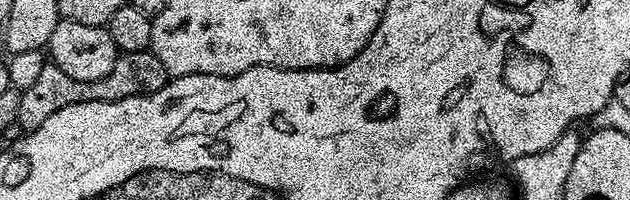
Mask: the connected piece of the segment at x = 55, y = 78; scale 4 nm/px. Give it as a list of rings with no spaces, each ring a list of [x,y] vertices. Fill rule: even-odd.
[[[150,50],[145,52],[120,52],[115,60],[113,70],[105,74],[105,78],[97,78],[93,82],[81,82],[77,78],[69,78],[65,70],[50,62],[41,70],[37,82],[29,86],[29,90],[19,93],[21,110],[17,121],[18,127],[24,133],[33,131],[45,118],[57,114],[57,110],[65,110],[65,106],[73,106],[77,102],[93,102],[94,100],[120,100],[134,96],[148,96],[150,92],[161,90],[167,85],[169,77],[165,66],[161,66],[161,58]]]

